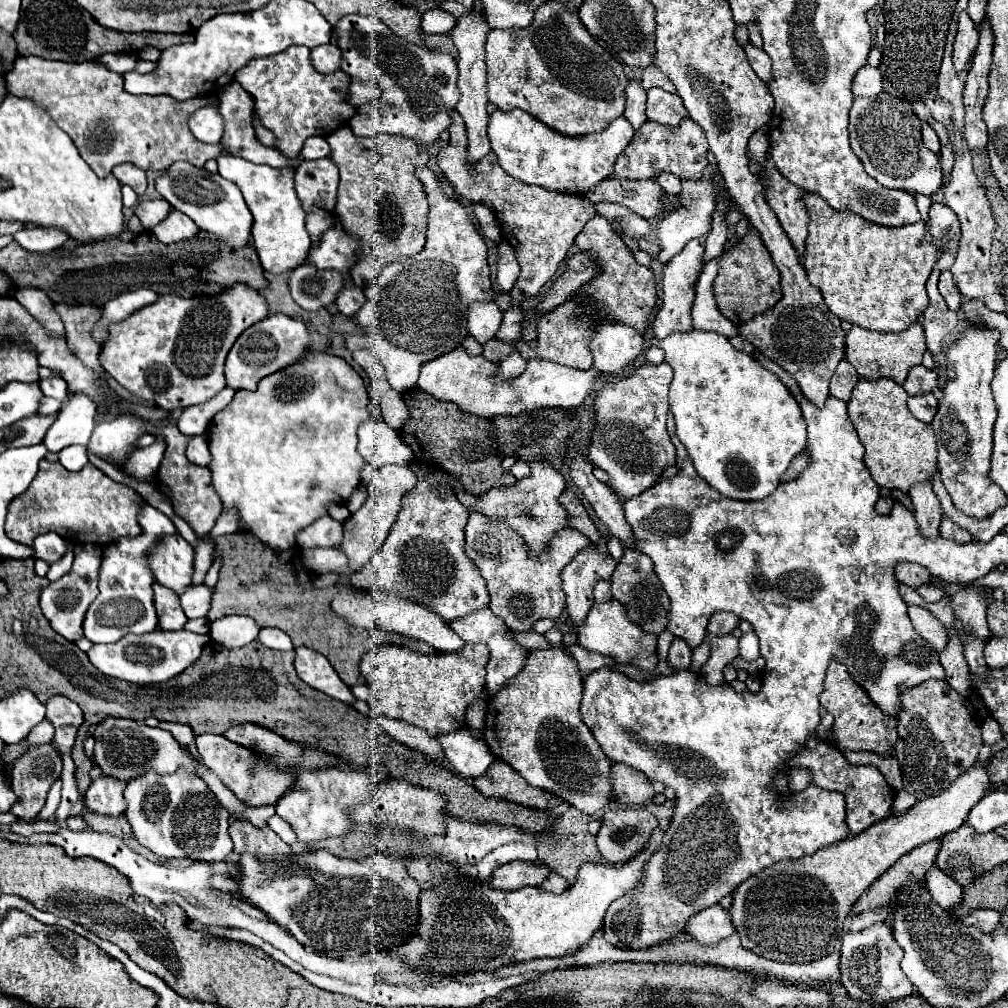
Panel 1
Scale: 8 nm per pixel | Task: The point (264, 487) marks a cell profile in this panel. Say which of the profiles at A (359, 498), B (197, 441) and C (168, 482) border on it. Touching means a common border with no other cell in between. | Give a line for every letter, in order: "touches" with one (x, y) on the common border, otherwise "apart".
A: touches (351, 494)
B: touches (208, 449)
C: touches (214, 488)

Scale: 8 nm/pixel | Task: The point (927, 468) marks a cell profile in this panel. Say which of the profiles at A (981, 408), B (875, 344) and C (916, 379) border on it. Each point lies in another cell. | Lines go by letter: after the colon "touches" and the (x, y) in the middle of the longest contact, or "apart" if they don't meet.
A: touches (936, 446)
B: touches (881, 379)
C: touches (905, 390)

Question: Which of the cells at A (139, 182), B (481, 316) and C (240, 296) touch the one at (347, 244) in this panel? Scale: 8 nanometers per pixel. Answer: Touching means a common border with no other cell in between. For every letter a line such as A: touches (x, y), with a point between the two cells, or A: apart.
A: apart
B: apart
C: apart

